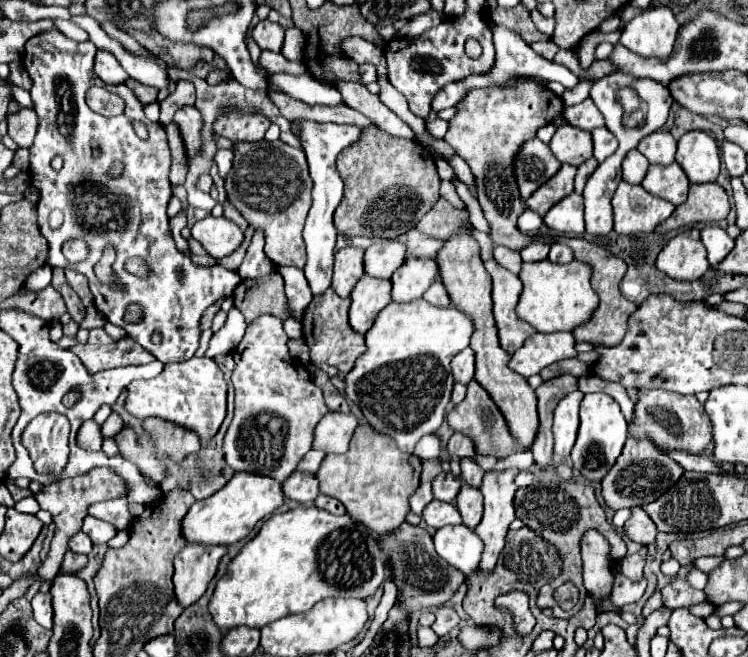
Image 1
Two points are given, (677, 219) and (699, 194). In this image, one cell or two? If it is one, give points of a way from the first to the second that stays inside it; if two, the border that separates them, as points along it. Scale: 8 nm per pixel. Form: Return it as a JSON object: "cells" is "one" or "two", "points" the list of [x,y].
{"cells":"one","points":[[693,210]]}

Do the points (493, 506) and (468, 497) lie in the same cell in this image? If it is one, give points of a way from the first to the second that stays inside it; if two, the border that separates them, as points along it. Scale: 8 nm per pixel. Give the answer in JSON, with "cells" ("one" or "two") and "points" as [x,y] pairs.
{"cells":"two","points":[[474,530],[480,524],[480,521],[482,521],[484,512],[483,495],[479,488]]}

